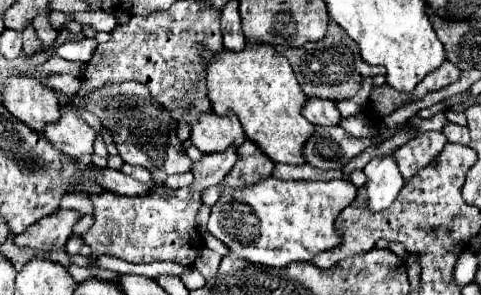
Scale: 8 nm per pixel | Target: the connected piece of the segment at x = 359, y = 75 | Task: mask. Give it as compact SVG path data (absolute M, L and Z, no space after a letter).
M336 22L328 24L326 38L318 42L306 42L306 46L300 46L300 48L278 46L278 52L282 52L288 58L298 78L298 84L306 96L330 98L334 102L352 98L360 90L360 82L364 76L384 74L384 66L370 66L362 60L358 44Z

